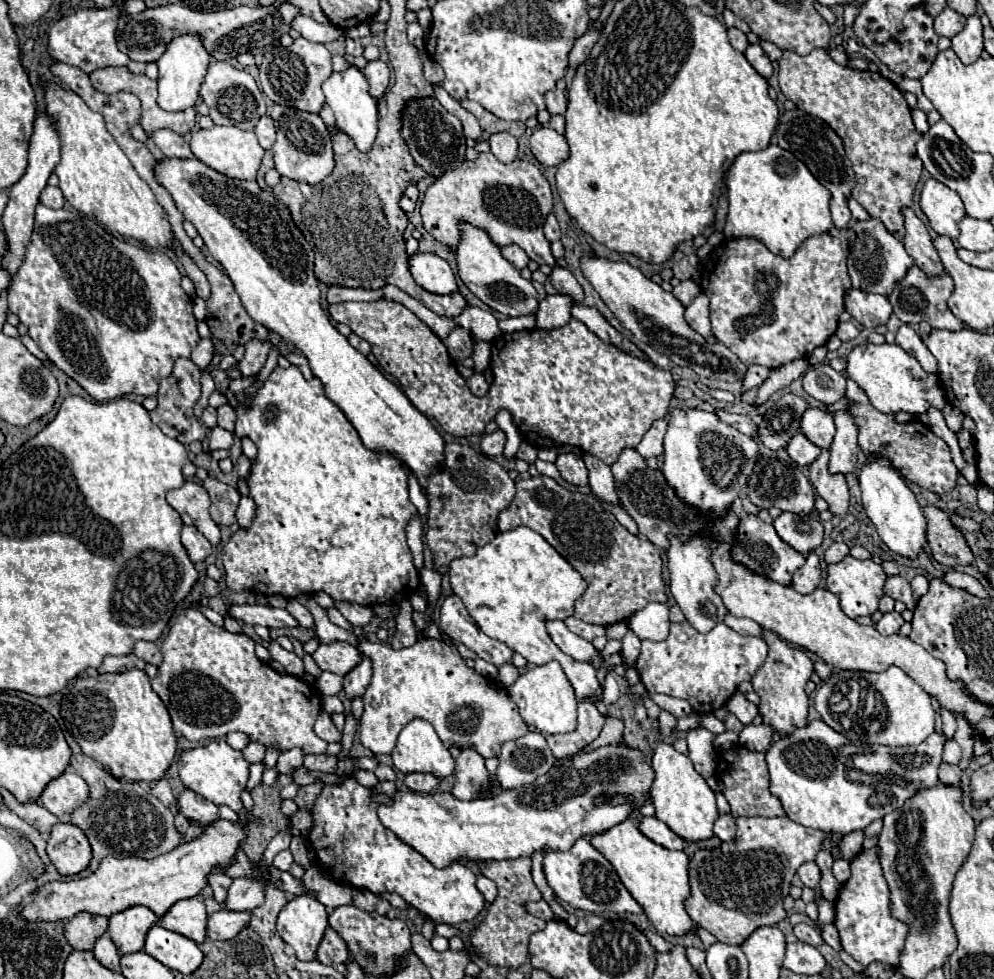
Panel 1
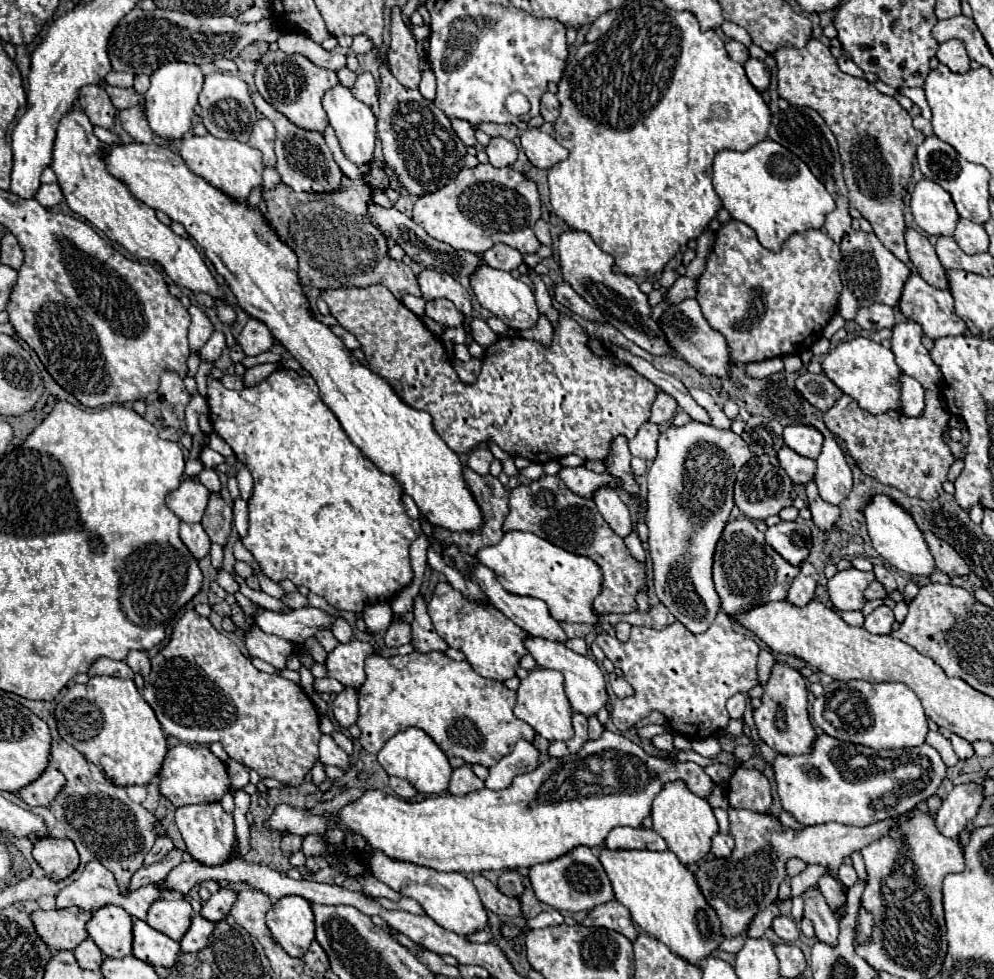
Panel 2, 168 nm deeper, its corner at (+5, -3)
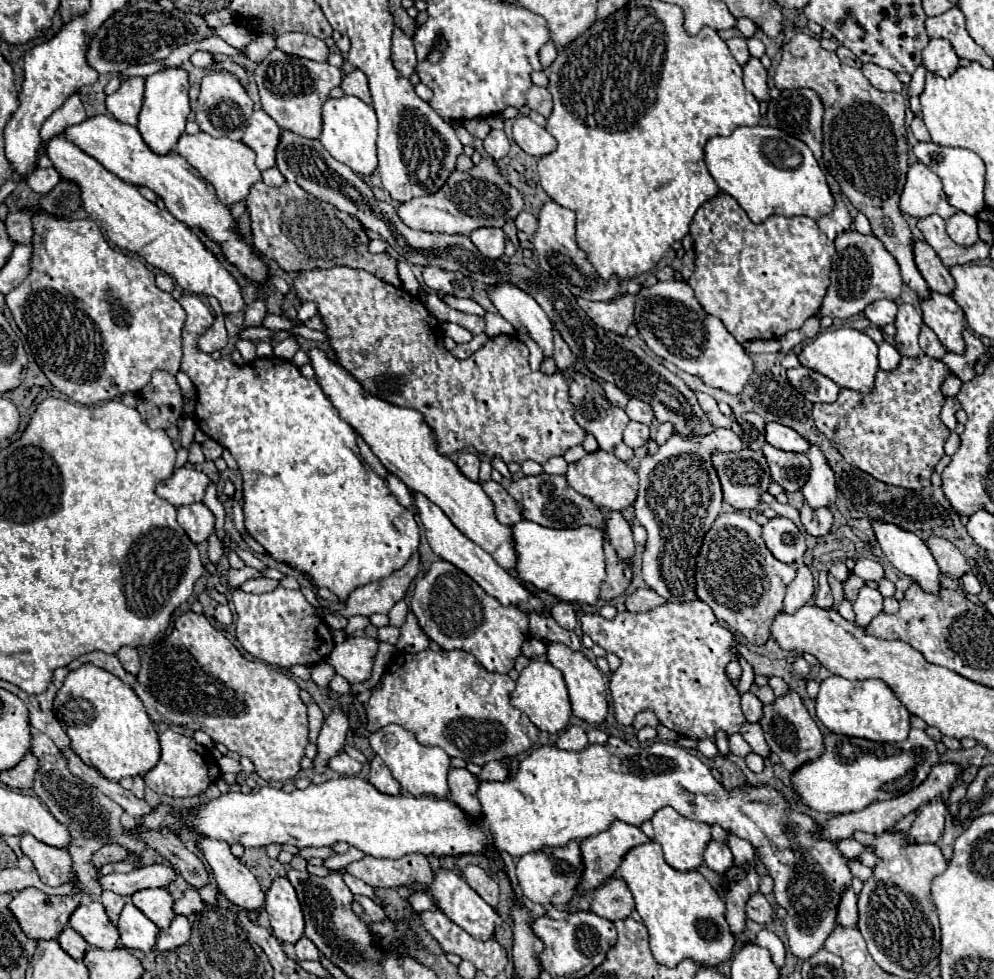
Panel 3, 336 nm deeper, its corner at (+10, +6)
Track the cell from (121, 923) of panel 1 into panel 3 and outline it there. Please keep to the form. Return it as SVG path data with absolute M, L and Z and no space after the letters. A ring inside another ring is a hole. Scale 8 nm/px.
M100 900L80 904L70 916L70 926L78 934L82 934L90 946L104 950L114 950L118 946L120 932L116 930L116 924L110 922L106 908Z

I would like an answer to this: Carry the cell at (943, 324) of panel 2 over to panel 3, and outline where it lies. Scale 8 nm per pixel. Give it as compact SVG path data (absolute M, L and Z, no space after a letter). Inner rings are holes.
M932 290L928 298L920 298L920 308L922 308L924 324L934 330L934 334L948 348L948 352L964 354L966 348L962 340L964 312L952 300L952 296Z

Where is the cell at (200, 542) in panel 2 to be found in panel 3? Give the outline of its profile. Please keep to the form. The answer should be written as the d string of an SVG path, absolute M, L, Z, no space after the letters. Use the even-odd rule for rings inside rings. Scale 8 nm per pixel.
M202 502L180 506L178 524L184 528L184 532L194 544L200 544L214 532L214 514Z

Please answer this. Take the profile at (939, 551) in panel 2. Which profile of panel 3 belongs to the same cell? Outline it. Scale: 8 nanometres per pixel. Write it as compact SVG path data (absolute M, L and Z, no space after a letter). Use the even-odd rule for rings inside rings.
M930 536L926 540L926 546L930 548L934 560L938 562L938 568L946 572L946 576L960 578L962 574L970 572L966 558L960 554L960 550L950 540L940 538L940 536Z

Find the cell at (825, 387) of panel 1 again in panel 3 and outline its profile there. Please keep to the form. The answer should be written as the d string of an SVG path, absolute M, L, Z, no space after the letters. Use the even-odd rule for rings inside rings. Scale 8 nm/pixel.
M804 366L788 370L788 380L810 402L834 402L840 392L840 386L834 384L830 378Z

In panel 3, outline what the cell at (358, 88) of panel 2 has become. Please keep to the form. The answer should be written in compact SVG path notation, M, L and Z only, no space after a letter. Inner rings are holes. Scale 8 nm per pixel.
M354 70L352 74L346 74L342 78L342 90L344 94L348 96L356 96L360 98L362 102L366 104L372 104L372 98L370 98L370 88L368 88L368 78L362 70Z

